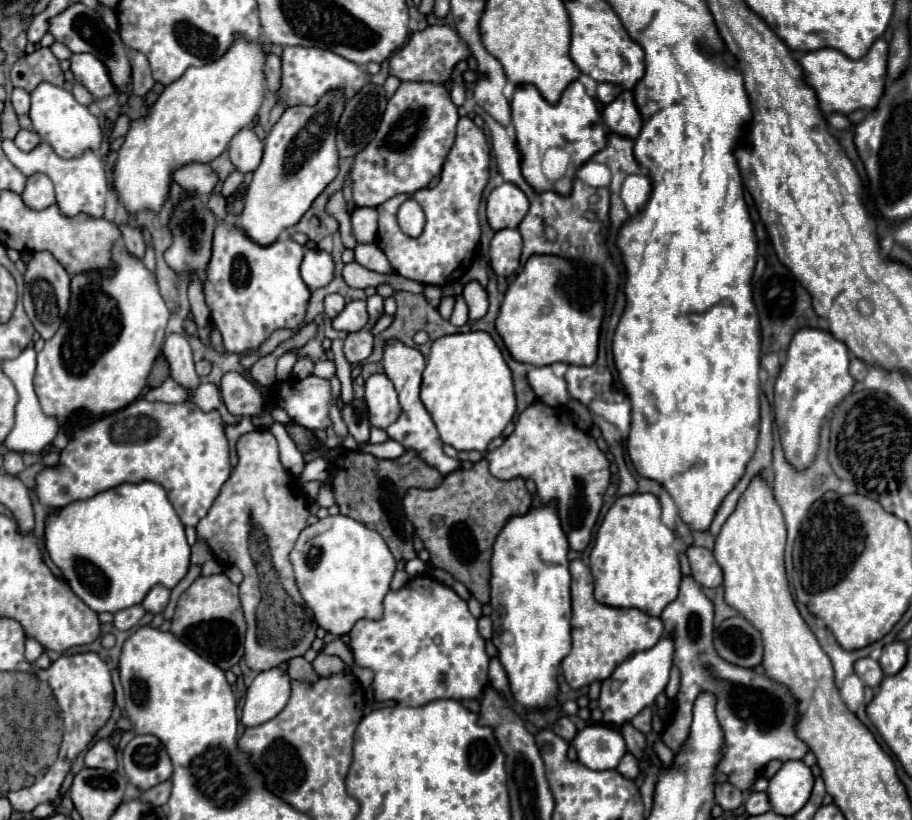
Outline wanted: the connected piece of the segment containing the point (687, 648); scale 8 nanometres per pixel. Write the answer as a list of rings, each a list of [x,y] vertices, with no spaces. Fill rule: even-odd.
[[[683,576],[679,596],[661,612],[665,624],[665,636],[675,638],[673,664],[681,670],[681,690],[675,702],[673,720],[663,730],[663,742],[677,752],[689,736],[693,720],[693,702],[701,692],[713,692],[717,696],[717,718],[725,732],[725,754],[717,770],[729,776],[743,794],[749,792],[759,778],[761,770],[771,760],[801,760],[809,748],[797,738],[797,700],[779,682],[757,674],[755,670],[735,666],[723,660],[713,648],[713,604],[703,594],[701,586],[691,576]]]

